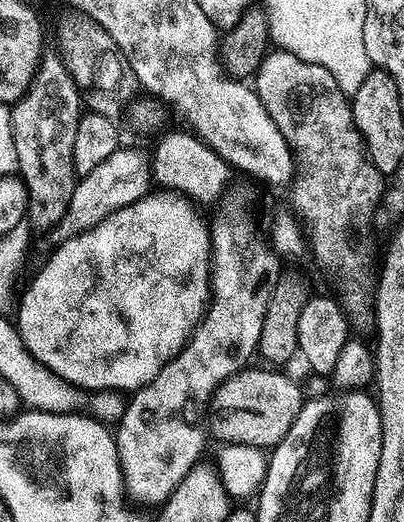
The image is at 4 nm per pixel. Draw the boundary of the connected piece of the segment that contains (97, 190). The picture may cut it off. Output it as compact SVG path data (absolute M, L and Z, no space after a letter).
M117 147L116 152L110 154L110 158L106 158L106 162L94 166L90 174L77 179L76 189L70 198L66 214L62 222L54 227L53 237L56 236L55 239L62 242L68 240L71 236L77 236L98 226L98 222L102 222L102 218L106 218L111 212L117 212L138 202L143 196L149 195L148 180L150 184L149 157L135 152L132 148Z

